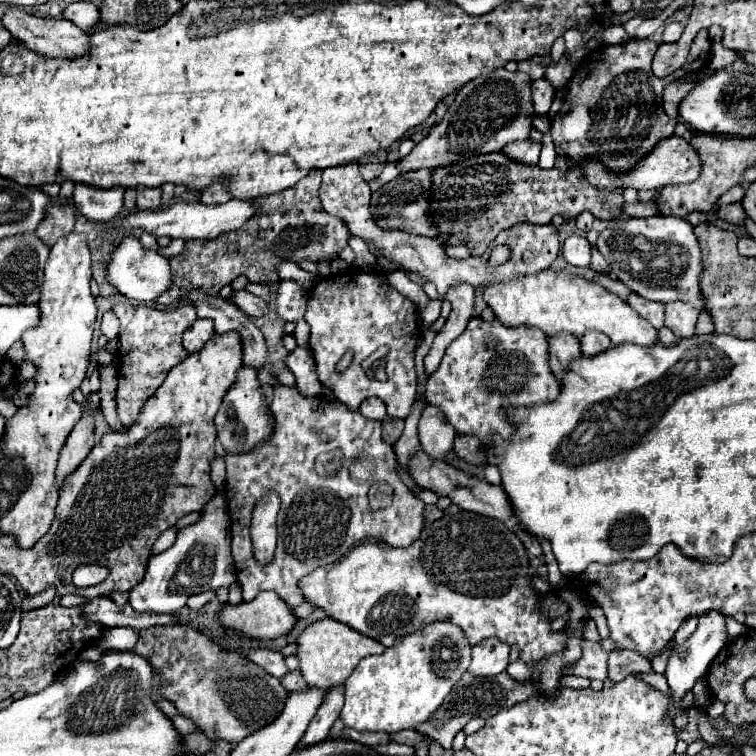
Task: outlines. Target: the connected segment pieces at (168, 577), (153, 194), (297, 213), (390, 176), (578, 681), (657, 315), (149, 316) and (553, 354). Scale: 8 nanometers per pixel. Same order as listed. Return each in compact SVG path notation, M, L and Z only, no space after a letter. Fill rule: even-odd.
M218 490L202 508L200 520L178 530L176 542L166 552L148 560L144 580L130 590L130 606L136 608L136 612L172 614L180 612L192 594L218 590L222 586L228 588L234 580L236 568L230 556L230 518L226 496Z
M136 188L138 190L138 198L136 198L136 206L142 210L154 210L160 206L160 196L162 190L160 188Z
M312 170L288 190L256 198L266 212L248 220L240 230L228 232L226 240L188 240L182 254L168 258L172 264L172 288L168 288L164 296L156 298L156 304L174 304L180 300L180 296L186 296L196 288L208 294L218 294L222 286L230 284L238 276L244 276L248 282L256 284L274 284L278 282L276 266L282 260L300 262L302 258L308 258L318 262L322 258L338 258L340 250L348 244L348 228L340 218L328 216L328 212L320 208L318 172L320 170Z
M386 164L386 166L384 166L384 170L382 170L382 174L380 174L378 178L370 180L370 182L368 182L368 186L370 186L370 190L372 190L372 192L376 192L380 186L388 184L388 182L390 182L390 180L394 180L398 174L400 174L398 164Z
M564 676L560 679L560 685L562 687L570 688L588 688L591 681L588 678L578 678L578 676Z
M634 292L628 296L628 304L642 316L646 318L654 328L662 328L664 326L664 304L660 302L650 302L642 296L636 296Z
M116 304L114 308L114 314L118 316L120 320L119 331L119 365L117 367L118 376L118 418L124 426L130 426L136 416L140 414L140 408L146 404L146 400L160 388L160 384L164 382L166 378L166 372L170 372L176 364L180 364L188 352L182 348L182 332L198 318L196 316L196 310L192 308L192 304L182 304L180 308L176 310L154 310L150 306L134 306L134 304Z
M560 332L560 336L550 336L548 338L548 348L550 348L550 354L548 354L550 368L552 368L554 376L558 380L562 380L562 376L566 374L570 362L582 356L580 342L578 342L576 336Z

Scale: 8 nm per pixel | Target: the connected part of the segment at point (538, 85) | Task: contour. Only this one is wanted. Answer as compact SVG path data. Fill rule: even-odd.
M546 78L534 80L532 82L532 102L534 102L536 114L548 114L552 100L554 100L554 86Z

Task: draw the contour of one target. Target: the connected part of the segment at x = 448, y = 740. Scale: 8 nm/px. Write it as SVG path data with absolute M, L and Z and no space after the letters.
M464 672L464 676L460 678L460 682L456 684L456 688L452 688L452 692L444 698L444 704L436 710L436 716L432 716L432 720L428 720L428 724L420 724L420 728L416 728L420 734L426 734L428 738L436 740L442 748L452 748L452 740L454 736L476 716L480 718L490 718L496 712L510 708L530 696L536 696L538 690L526 682L516 682L512 680L506 672L498 674L498 676L474 676L470 672Z

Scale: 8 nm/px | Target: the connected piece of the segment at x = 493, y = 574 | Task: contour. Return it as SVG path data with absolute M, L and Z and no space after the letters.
M474 512L442 516L440 520L426 524L420 538L408 548L394 548L380 542L358 544L342 560L304 576L298 586L304 602L324 610L330 618L348 624L360 634L378 640L386 648L398 642L402 636L436 620L458 624L472 646L492 636L500 638L508 646L518 644L520 658L528 664L536 664L544 656L558 654L566 640L564 630L550 630L550 620L544 620L538 608L542 596L532 590L530 578L526 576L526 550L520 538L512 534L504 522Z

